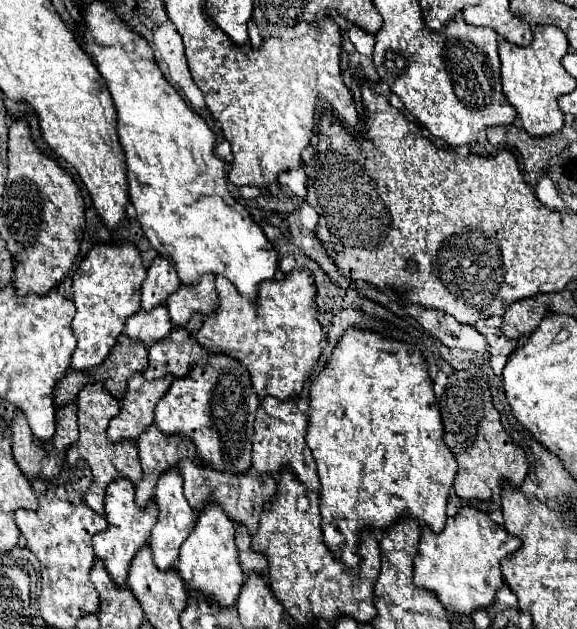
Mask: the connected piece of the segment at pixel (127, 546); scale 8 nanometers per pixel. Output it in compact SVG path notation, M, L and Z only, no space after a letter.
M117 478L107 486L107 496L105 496L105 514L107 514L107 530L99 532L93 536L93 548L97 554L97 560L105 564L109 576L113 578L113 582L117 586L125 586L127 584L127 572L131 566L131 560L135 558L135 554L149 544L149 536L151 530L157 522L157 504L151 500L151 504L145 510L139 510L133 502L135 496L135 486L125 480L125 478Z

